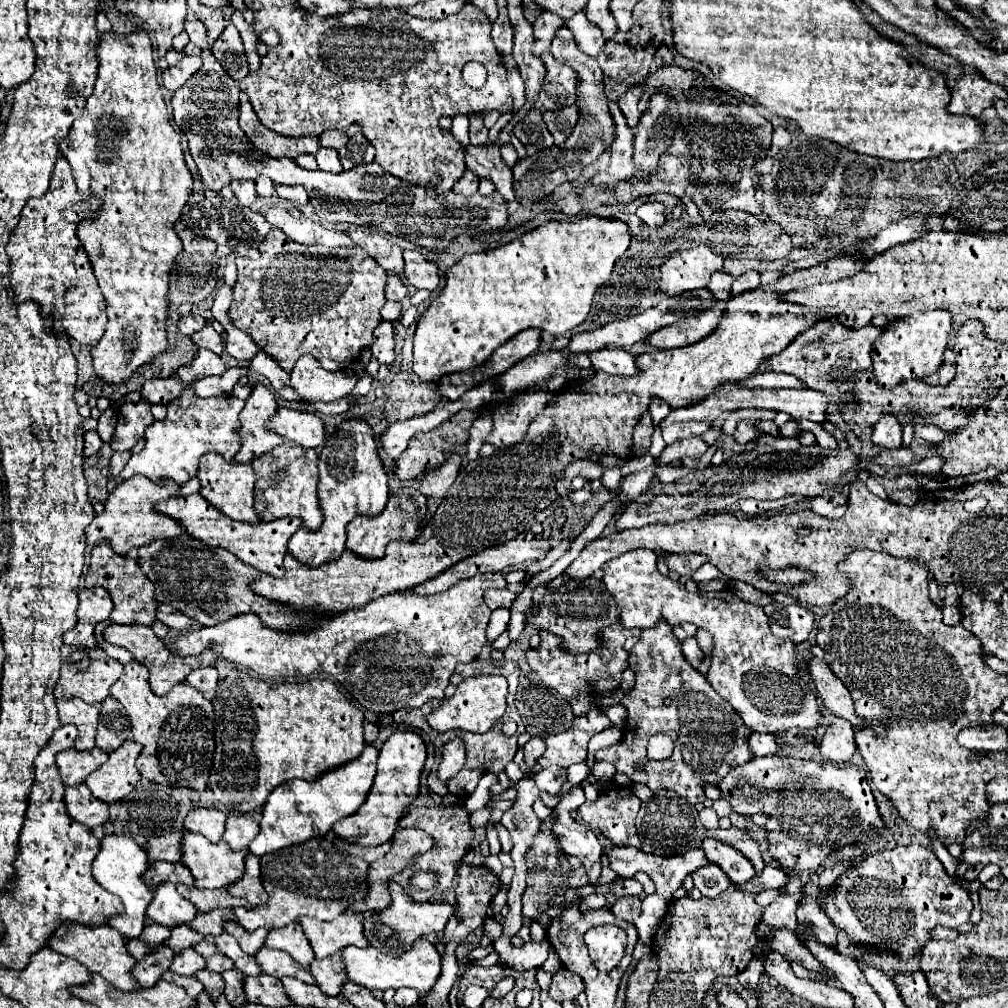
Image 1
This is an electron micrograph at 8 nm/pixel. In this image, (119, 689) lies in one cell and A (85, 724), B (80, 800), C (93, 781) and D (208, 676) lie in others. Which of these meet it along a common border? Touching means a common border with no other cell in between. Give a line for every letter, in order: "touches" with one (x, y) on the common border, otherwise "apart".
A: apart
B: apart
C: touches (138, 756)
D: touches (193, 687)

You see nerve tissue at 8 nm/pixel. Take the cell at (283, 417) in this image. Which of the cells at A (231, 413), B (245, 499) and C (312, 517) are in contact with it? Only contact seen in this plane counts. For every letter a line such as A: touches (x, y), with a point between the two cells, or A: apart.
A: apart
B: apart
C: touches (299, 444)

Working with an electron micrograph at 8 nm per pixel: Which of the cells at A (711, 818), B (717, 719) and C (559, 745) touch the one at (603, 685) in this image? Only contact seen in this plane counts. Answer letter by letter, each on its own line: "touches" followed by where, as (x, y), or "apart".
A: apart
B: touches (631, 648)
C: touches (560, 729)

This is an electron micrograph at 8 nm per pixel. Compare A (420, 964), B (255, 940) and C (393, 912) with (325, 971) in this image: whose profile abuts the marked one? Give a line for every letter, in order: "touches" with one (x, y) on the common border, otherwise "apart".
A: touches (344, 966)
B: apart
C: apart

